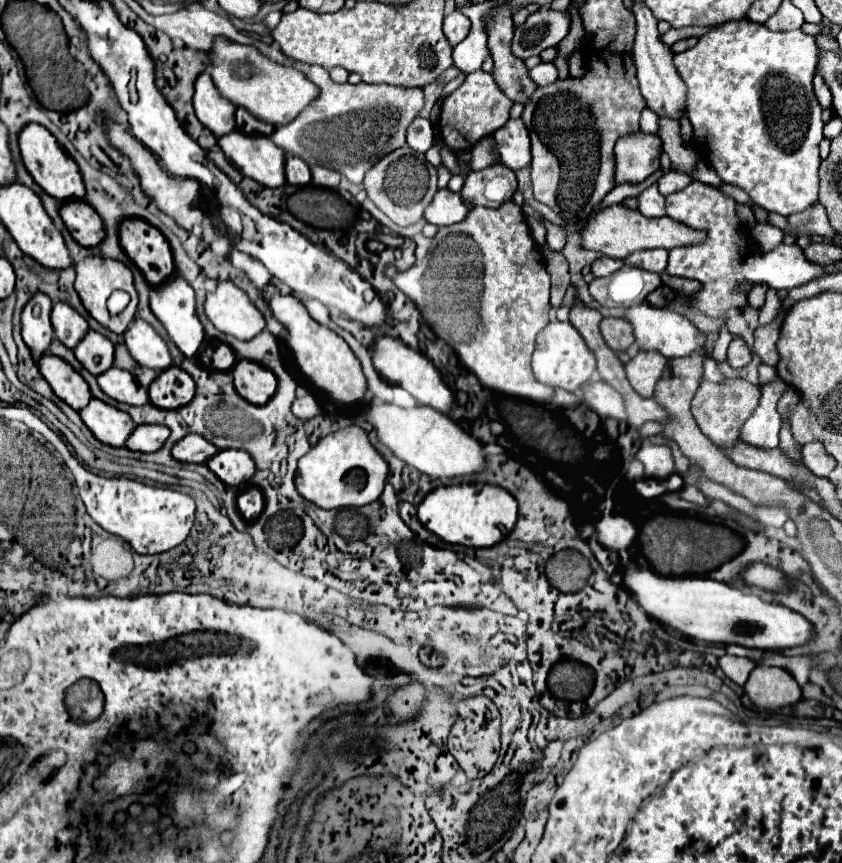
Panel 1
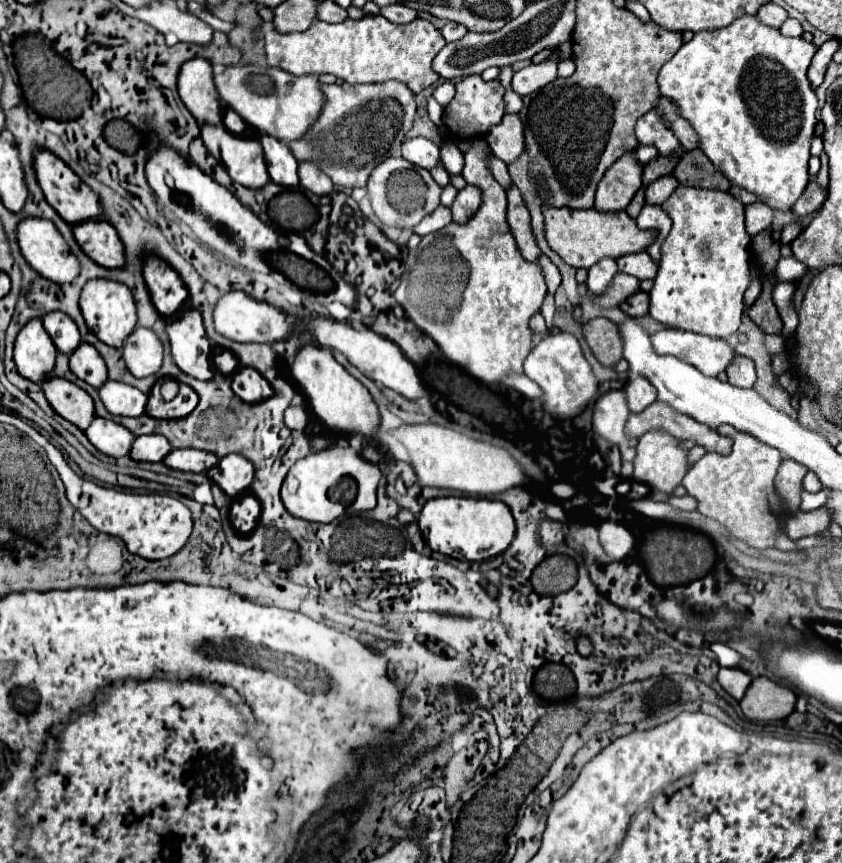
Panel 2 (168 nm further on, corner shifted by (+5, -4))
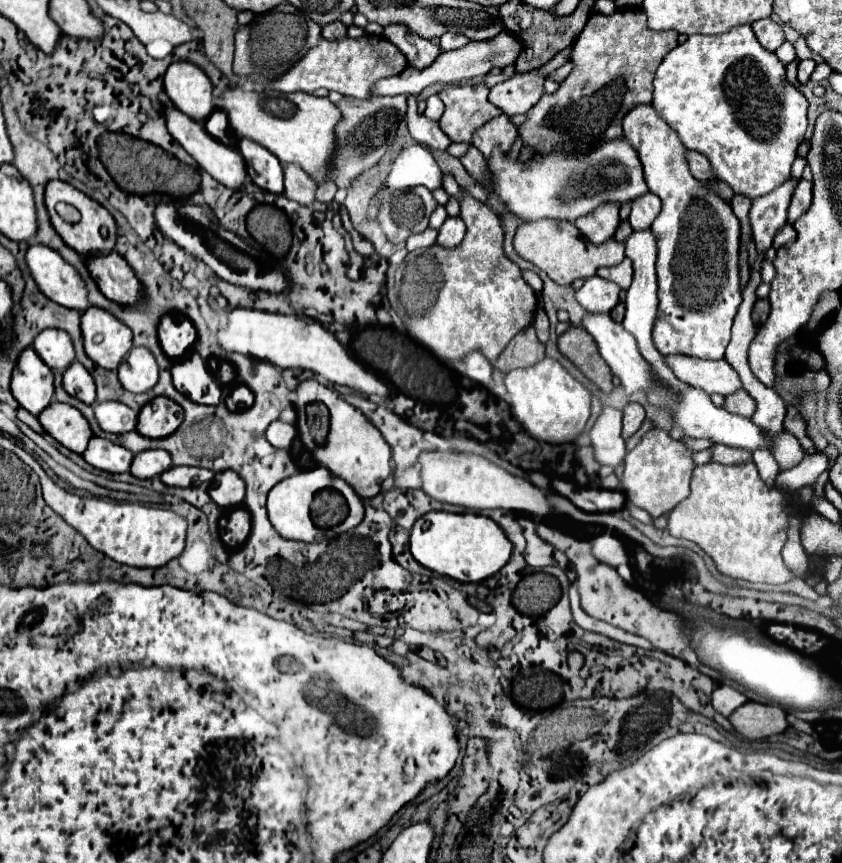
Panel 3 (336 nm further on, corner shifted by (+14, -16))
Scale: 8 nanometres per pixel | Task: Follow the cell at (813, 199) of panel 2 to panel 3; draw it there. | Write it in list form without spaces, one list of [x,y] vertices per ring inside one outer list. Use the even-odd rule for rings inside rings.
[[[800,180],[794,196],[792,196],[792,202],[790,202],[790,208],[788,208],[788,222],[794,224],[798,220],[798,216],[802,216],[804,212],[808,212],[812,204],[812,182],[808,180]]]

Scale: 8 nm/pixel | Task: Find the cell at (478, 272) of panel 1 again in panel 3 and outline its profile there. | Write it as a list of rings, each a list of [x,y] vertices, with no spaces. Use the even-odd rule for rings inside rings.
[[[462,190],[460,196],[460,218],[468,226],[460,246],[444,248],[432,244],[406,256],[398,290],[398,312],[414,340],[430,348],[440,362],[456,371],[454,373],[468,378],[462,364],[470,352],[482,352],[490,362],[496,362],[506,344],[532,324],[536,294],[520,278],[518,264],[504,256],[504,232],[498,216],[486,204],[474,200],[468,190]]]

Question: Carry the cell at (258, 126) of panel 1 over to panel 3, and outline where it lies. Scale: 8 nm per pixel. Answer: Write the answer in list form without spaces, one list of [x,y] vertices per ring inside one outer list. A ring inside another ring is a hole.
[[[214,110],[212,116],[204,122],[204,128],[208,130],[210,136],[220,140],[222,144],[230,144],[230,124],[222,110]]]

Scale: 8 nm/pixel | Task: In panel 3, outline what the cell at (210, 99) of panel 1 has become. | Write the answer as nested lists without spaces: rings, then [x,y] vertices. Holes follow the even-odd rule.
[[[174,62],[164,76],[164,92],[170,102],[196,122],[204,122],[212,110],[212,84],[208,76],[190,62]]]

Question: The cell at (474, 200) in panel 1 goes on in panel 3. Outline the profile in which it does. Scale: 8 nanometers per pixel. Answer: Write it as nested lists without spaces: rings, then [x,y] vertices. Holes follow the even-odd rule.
[[[448,216],[446,220],[444,220],[444,224],[440,226],[440,230],[438,230],[438,244],[440,246],[446,246],[446,248],[454,248],[456,244],[460,244],[462,242],[462,238],[464,238],[464,234],[466,234],[466,226],[464,226],[464,220],[460,218],[460,216]]]

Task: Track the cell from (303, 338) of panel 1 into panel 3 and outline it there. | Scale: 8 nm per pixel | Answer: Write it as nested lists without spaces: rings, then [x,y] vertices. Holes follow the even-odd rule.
[[[304,380],[296,388],[296,414],[298,414],[298,430],[310,430],[306,408],[308,404],[322,402],[330,412],[330,426],[324,444],[316,444],[314,440],[306,442],[308,450],[320,464],[348,464],[348,484],[362,496],[372,498],[382,490],[382,482],[390,476],[390,448],[386,440],[380,436],[378,428],[352,404],[344,402],[332,388],[320,384],[316,380]]]

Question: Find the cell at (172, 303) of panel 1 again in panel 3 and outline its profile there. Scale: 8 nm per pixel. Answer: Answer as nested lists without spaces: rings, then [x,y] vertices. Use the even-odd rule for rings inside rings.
[[[194,350],[188,358],[180,358],[172,362],[172,378],[178,392],[198,404],[216,406],[222,398],[220,382],[213,376],[200,354]]]

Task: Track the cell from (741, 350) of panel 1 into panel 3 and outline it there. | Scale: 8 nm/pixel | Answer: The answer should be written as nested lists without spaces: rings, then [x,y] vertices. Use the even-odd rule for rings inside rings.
[[[744,388],[736,390],[734,394],[726,396],[724,400],[726,400],[726,406],[724,406],[724,408],[726,408],[728,412],[736,412],[736,414],[740,414],[740,416],[752,416],[752,414],[754,414],[756,404],[754,404],[752,396],[750,396]]]

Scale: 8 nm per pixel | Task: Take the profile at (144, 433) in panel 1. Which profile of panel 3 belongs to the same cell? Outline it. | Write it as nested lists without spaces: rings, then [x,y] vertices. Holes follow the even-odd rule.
[[[144,450],[134,456],[130,472],[136,478],[154,478],[160,476],[166,468],[172,466],[170,454],[164,450]]]

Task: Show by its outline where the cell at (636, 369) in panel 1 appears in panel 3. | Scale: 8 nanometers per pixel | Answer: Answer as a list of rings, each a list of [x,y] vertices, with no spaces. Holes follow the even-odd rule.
[[[636,402],[626,404],[626,408],[624,408],[624,430],[622,430],[622,436],[630,438],[640,428],[640,424],[642,424],[644,418],[646,418],[646,414],[644,414],[644,408],[640,404],[636,404]]]

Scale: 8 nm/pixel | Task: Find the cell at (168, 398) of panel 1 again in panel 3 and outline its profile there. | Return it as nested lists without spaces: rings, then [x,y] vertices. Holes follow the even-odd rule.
[[[170,398],[150,400],[138,414],[138,432],[146,438],[166,438],[182,424],[184,410]]]

